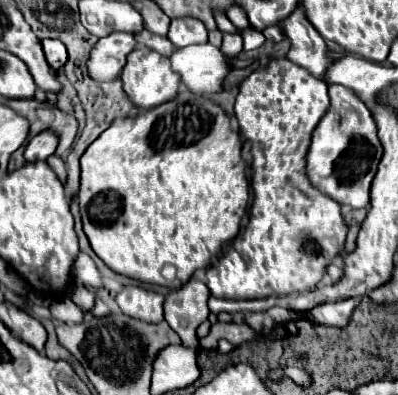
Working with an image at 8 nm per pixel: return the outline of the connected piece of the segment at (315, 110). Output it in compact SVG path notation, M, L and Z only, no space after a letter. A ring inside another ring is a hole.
M271 57L267 69L251 73L241 83L235 99L235 117L239 121L241 137L249 143L257 143L257 151L253 151L253 163L250 165L250 185L255 197L250 206L245 233L233 241L231 249L225 252L217 265L207 269L207 285L211 295L223 299L255 299L287 295L291 291L307 291L321 281L329 261L343 251L347 225L341 217L341 207L317 189L313 191L305 175L305 155L311 131L327 107L327 83L309 77L305 69L299 69L299 65L285 57Z

